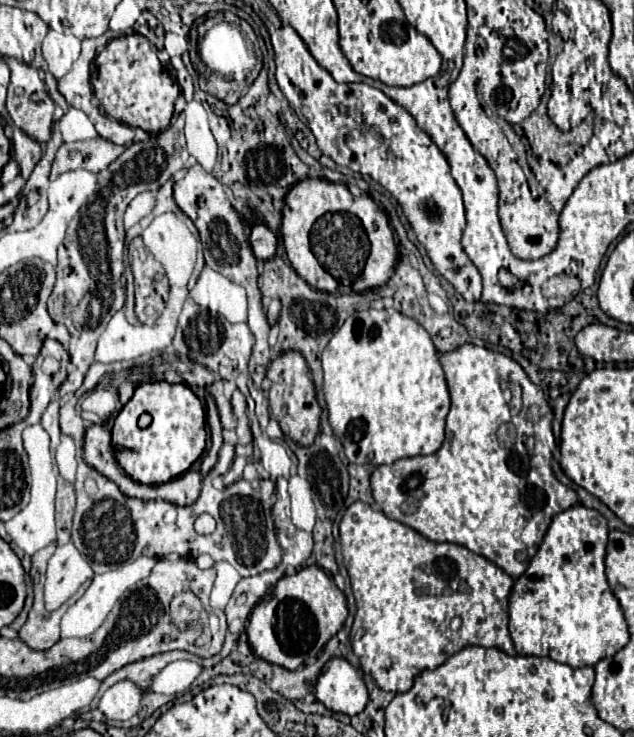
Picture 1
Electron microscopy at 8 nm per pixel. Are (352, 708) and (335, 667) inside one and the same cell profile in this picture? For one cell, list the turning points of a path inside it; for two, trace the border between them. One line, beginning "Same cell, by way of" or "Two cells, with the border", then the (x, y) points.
Same cell, by way of (346, 701)

